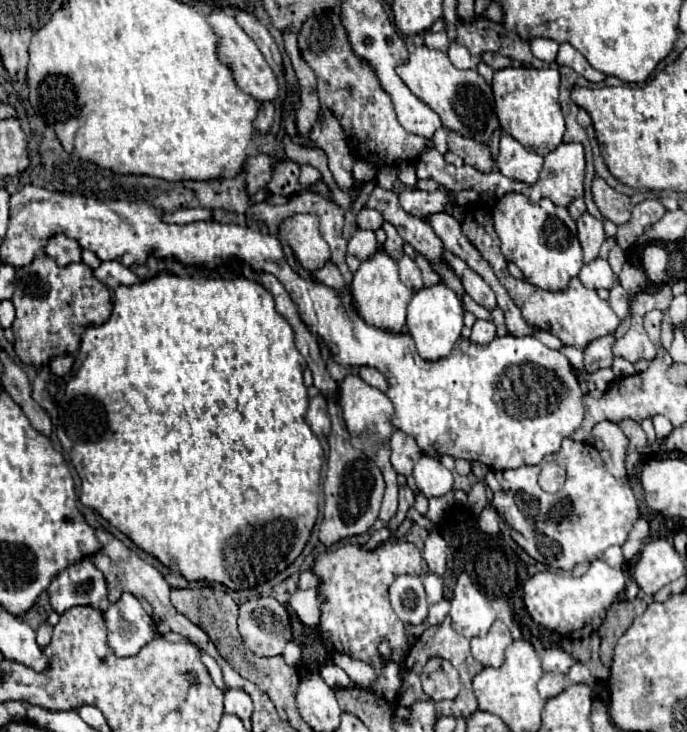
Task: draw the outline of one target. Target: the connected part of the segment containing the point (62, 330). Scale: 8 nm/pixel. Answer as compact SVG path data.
M39 253L31 265L17 269L13 305L17 317L13 321L15 353L23 363L35 367L47 365L57 355L77 353L81 333L89 323L105 323L111 315L111 291L93 277L85 263L69 263L59 267L51 257Z

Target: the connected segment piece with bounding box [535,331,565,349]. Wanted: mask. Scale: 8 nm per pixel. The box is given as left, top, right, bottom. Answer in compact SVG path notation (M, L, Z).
M537 331L535 337L541 339L545 345L549 345L551 349L561 349L561 347L565 347L563 341L559 341L555 335L551 335L551 333L547 333L547 331Z

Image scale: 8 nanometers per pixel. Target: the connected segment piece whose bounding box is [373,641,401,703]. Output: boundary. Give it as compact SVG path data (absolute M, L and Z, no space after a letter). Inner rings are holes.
M385 641L379 645L379 653L383 659L383 667L375 679L373 691L381 693L381 697L385 697L389 703L393 703L397 699L399 687L401 687L401 675L399 675L399 665L391 661L391 649L389 645L385 645Z

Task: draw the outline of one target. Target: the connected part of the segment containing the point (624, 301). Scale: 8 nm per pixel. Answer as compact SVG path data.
M615 285L615 287L611 289L609 305L611 305L611 309L615 311L615 315L623 321L623 319L627 317L627 313L629 313L629 295L627 295L627 291L625 291L623 287Z

